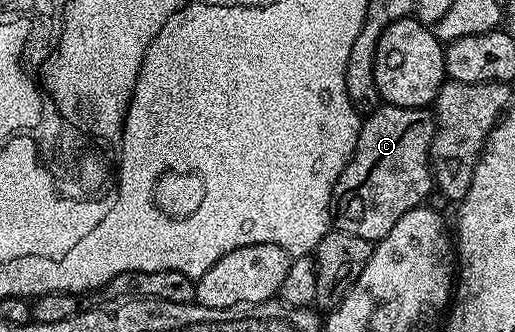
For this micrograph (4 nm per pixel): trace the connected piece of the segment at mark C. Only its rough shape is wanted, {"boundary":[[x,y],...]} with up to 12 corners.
{"boundary":[[383,103],[332,189],[371,242],[427,203],[433,111]]}

